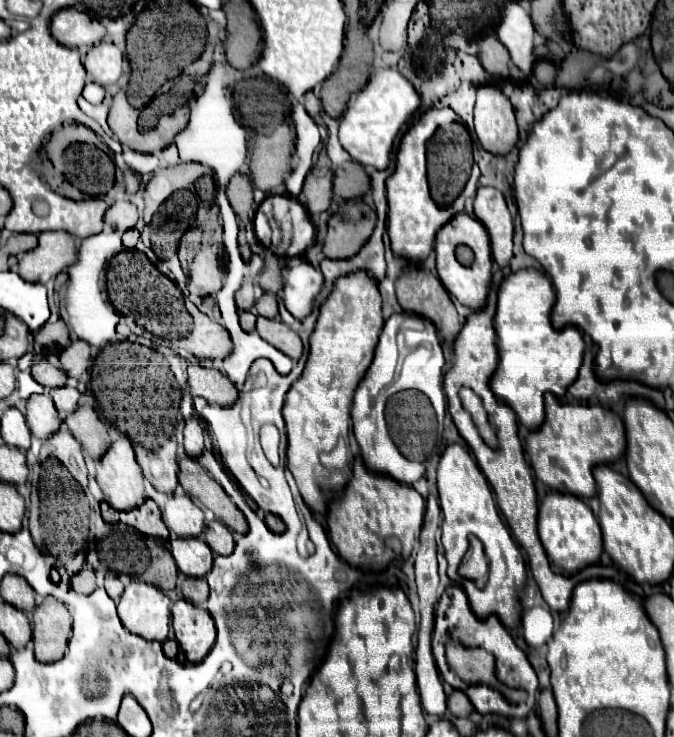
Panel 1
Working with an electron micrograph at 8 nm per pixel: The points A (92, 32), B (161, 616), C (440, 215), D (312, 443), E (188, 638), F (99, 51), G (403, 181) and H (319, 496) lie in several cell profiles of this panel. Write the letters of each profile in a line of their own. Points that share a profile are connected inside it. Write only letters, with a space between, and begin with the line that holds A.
A
B
C G
D H
E
F

